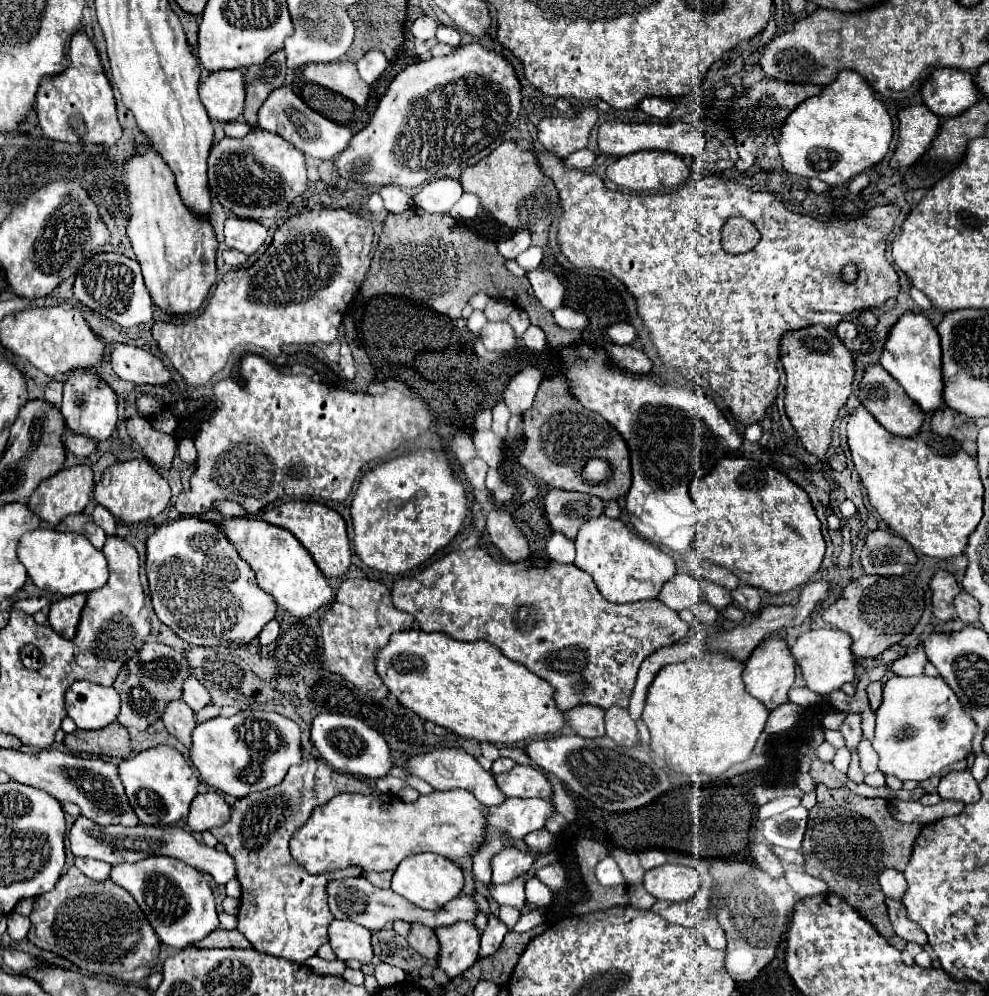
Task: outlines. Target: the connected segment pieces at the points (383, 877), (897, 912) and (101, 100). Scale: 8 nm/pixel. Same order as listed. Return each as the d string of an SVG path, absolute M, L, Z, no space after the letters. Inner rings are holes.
M368 872L364 874L374 886L378 888L390 888L390 878L392 878L392 872Z
M886 900L888 904L888 912L890 912L890 922L892 922L892 928L894 932L906 940L906 942L916 942L920 946L926 946L928 944L928 938L926 938L926 932L912 924L912 920L908 920L906 912L904 912L904 904L902 902L896 902L896 900Z
M84 32L74 34L70 42L70 62L68 70L40 82L36 98L40 128L48 140L68 144L104 144L108 148L122 136L122 126L116 118L116 100L100 64L96 46Z

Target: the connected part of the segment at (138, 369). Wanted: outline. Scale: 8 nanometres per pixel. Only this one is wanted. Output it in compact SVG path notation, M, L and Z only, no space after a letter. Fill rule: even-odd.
M116 344L112 350L112 366L122 380L136 386L162 386L172 380L170 370L158 356L134 346Z

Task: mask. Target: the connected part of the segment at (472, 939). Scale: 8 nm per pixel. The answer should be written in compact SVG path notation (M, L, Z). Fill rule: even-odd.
M460 922L448 928L436 928L434 932L440 942L436 966L444 970L448 978L460 976L476 962L480 948L480 934L474 928L474 924Z

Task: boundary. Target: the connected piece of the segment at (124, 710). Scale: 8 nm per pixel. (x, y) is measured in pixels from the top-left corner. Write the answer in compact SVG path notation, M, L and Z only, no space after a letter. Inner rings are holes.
M144 642L142 648L124 662L112 684L122 698L118 722L130 730L146 730L150 724L162 718L168 702L182 698L182 684L188 676L192 676L192 668L180 652L166 644Z

